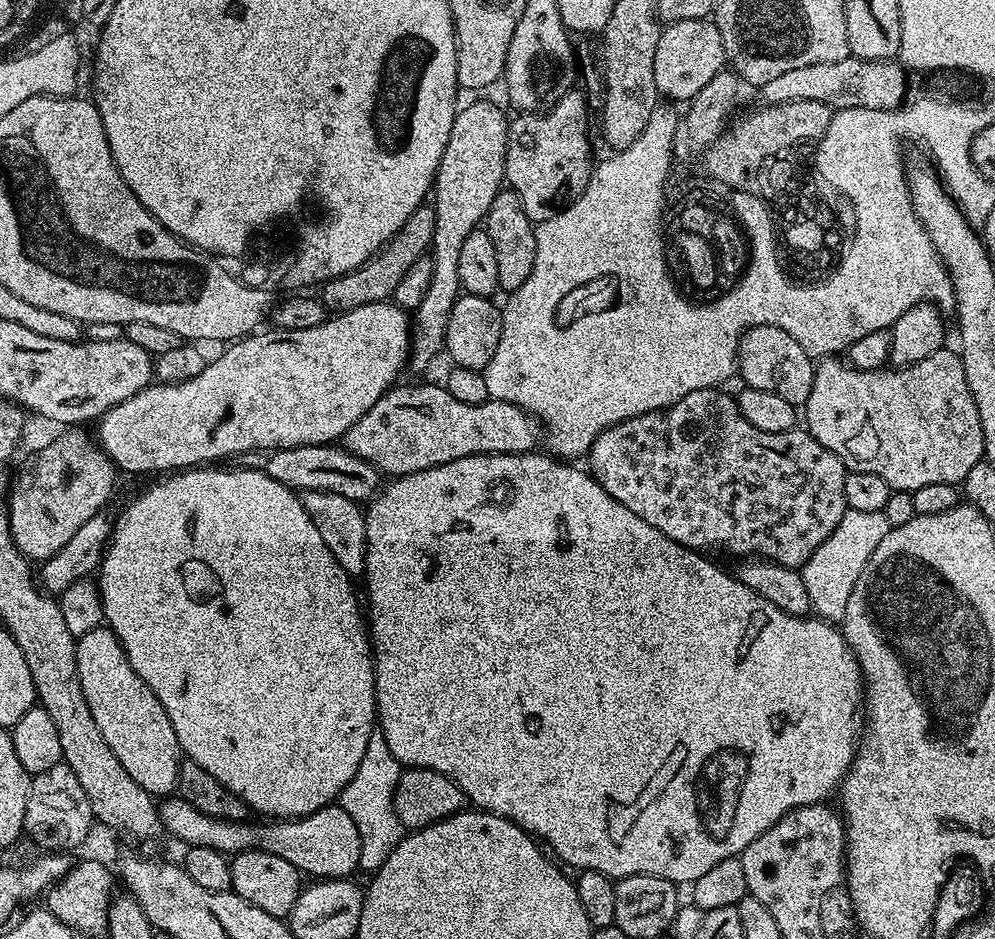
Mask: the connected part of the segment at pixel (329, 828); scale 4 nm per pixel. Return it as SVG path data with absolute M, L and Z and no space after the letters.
M179 796L163 799L159 803L158 811L161 827L190 846L210 846L227 856L257 849L260 852L276 854L278 858L285 858L297 871L304 874L308 872L319 879L343 879L353 875L352 872L359 867L361 839L357 826L350 814L338 804L328 805L308 816L268 820L260 826L250 824L248 820L215 819L202 814Z

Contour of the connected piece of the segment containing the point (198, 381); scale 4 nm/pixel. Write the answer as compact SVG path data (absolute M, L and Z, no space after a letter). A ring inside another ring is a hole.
M395 302L358 306L349 312L333 315L323 324L314 326L310 330L271 331L257 331L255 334L245 335L243 338L229 343L225 347L228 349L217 360L209 359L205 363L202 374L198 374L198 378L190 378L190 382L178 382L177 384L156 382L138 394L112 405L112 409L104 413L98 421L98 427L100 427L98 443L117 469L121 473L160 472L156 474L171 474L177 470L187 470L203 465L205 462L223 461L220 460L223 456L234 458L239 452L255 448L293 448L307 444L330 444L339 441L348 433L350 426L354 426L354 422L358 422L358 418L362 418L362 414L366 414L366 410L370 410L370 406L374 406L374 402L378 402L378 398L382 398L384 393L399 381L396 379L399 378L400 371L403 370L404 364L406 368L410 360L410 316Z

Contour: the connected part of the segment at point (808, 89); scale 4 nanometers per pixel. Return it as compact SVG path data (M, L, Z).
M849 55L842 62L814 62L814 66L801 66L781 74L772 81L759 85L764 104L786 102L822 102L833 110L837 108L861 108L862 110L886 110L905 103L905 69L895 59L863 60Z

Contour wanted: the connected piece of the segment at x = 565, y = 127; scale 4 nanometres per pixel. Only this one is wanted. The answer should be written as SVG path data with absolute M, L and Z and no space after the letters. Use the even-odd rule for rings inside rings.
M573 90L562 94L562 98L558 98L558 102L554 102L554 106L550 106L545 112L526 112L515 117L508 125L508 145L506 146L506 162L504 163L504 178L507 187L511 191L518 194L518 198L522 198L522 210L526 210L526 214L534 222L549 220L554 214L558 214L567 204L574 203L580 195L586 190L588 180L592 177L594 160L592 156L592 144L588 141L588 100L579 90Z

